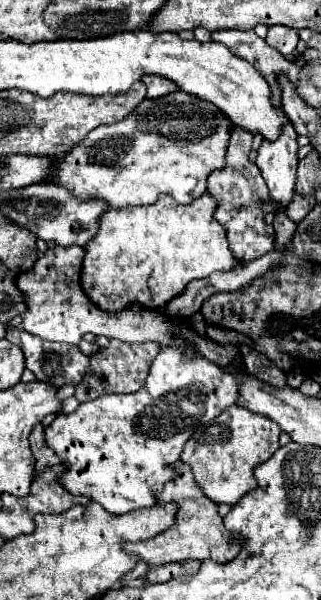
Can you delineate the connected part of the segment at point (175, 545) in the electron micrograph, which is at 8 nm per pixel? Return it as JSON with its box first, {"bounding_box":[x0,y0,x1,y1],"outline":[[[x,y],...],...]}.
{"bounding_box":[122,462,242,568],"outline":[[[178,462],[174,466],[174,470],[176,470],[176,476],[170,482],[166,482],[166,486],[160,494],[156,494],[158,504],[164,504],[164,502],[178,504],[178,514],[176,514],[174,526],[144,542],[124,542],[122,544],[124,550],[128,554],[136,554],[140,560],[150,564],[152,568],[170,564],[170,562],[186,562],[186,560],[200,560],[200,562],[202,560],[214,560],[214,562],[232,560],[240,552],[240,544],[242,544],[240,534],[232,534],[226,530],[226,526],[218,514],[218,504],[212,502],[196,486],[196,480],[192,478],[192,468],[188,464]]]}

